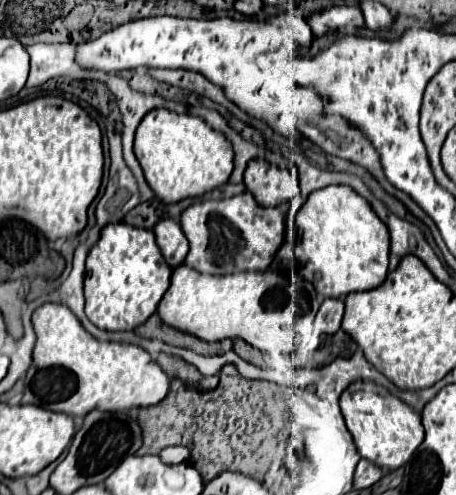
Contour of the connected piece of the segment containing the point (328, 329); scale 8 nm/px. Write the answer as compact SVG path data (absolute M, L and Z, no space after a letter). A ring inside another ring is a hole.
M326 298L316 314L314 326L324 334L336 334L344 318L344 298Z

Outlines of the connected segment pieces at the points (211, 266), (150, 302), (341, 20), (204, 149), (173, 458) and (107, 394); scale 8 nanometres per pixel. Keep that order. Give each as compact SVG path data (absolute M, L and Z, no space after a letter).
M242 192L232 198L204 200L204 202L196 202L188 206L182 212L180 226L190 242L190 252L184 260L190 268L202 274L232 274L232 272L244 272L244 270L264 272L272 264L278 248L286 240L286 210L284 206L278 206L278 208L260 206L250 192Z
M124 222L102 228L100 240L86 258L86 316L102 330L134 330L144 324L158 308L158 302L170 286L170 266L158 250L152 230L136 228Z
M334 6L308 18L308 24L316 36L326 36L344 26L364 28L364 14L358 6Z
M154 108L146 118L142 118L136 130L134 154L138 156L146 182L166 204L214 190L228 182L234 168L234 150L222 132L212 130L198 116L178 114L166 108Z
M170 446L170 448L164 448L160 452L160 458L166 464L180 464L180 462L186 462L190 458L190 450L184 446Z
M42 304L34 310L32 322L38 340L32 366L26 374L22 404L36 404L70 416L86 416L94 408L116 412L158 404L166 398L170 378L140 346L96 340L64 304Z

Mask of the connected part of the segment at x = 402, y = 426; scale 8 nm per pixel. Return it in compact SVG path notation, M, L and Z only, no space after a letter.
M352 382L340 396L340 408L358 454L380 468L396 470L404 466L412 458L414 450L422 444L424 430L420 414L402 400L390 396L388 390L376 382Z

